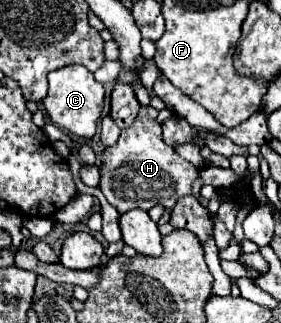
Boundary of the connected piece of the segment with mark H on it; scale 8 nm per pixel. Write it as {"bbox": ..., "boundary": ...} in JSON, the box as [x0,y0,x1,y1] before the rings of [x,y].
{"bbox":[99,105,199,213],"boundary":[[[151,105],[141,107],[133,125],[121,129],[117,143],[113,147],[105,147],[103,151],[99,189],[119,213],[125,213],[135,207],[147,211],[155,205],[171,209],[181,197],[191,195],[193,181],[199,177],[197,169],[189,161],[179,157],[175,149],[163,141],[163,129],[157,121],[157,115],[159,111]]]}

